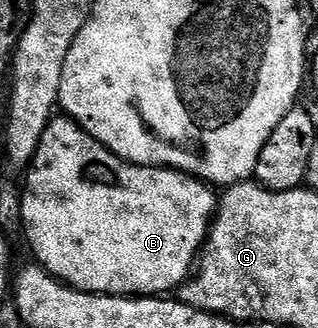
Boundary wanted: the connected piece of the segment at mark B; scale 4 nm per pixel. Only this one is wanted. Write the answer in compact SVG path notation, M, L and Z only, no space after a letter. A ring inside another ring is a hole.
M65 114L55 115L50 125L40 138L40 146L36 150L34 160L25 173L26 188L21 189L22 226L24 240L30 243L39 265L45 268L55 280L77 288L79 292L96 292L107 296L128 296L131 298L158 298L163 294L173 293L182 287L192 275L202 243L206 241L206 233L210 231L211 223L218 206L218 196L215 189L189 172L176 172L172 168L146 168L142 164L129 164L120 159L116 153L110 152L96 138L92 138L74 120Z

